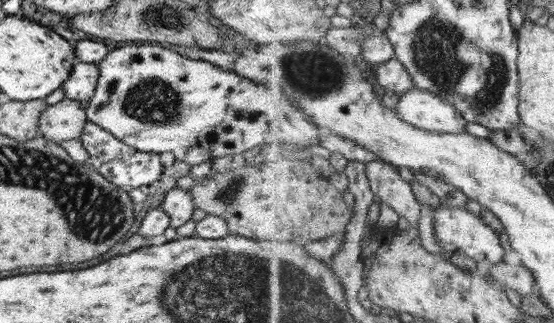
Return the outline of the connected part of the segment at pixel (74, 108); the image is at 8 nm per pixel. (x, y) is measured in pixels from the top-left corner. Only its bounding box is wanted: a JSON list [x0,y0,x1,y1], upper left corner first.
[37,97,87,144]

